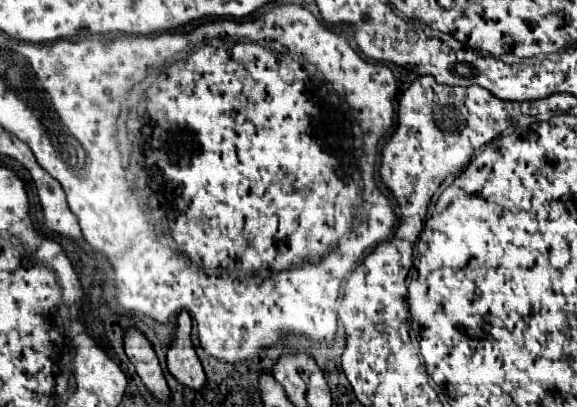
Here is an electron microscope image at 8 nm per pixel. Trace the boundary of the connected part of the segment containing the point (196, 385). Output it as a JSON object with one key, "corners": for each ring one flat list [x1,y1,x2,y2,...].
{"corners":[[180,312,176,318,176,328,174,328,174,340,168,346,166,362,168,370,176,376,178,382,182,382,188,388,200,390,206,382,202,364,196,356,196,350,192,346,192,318,188,312]]}

